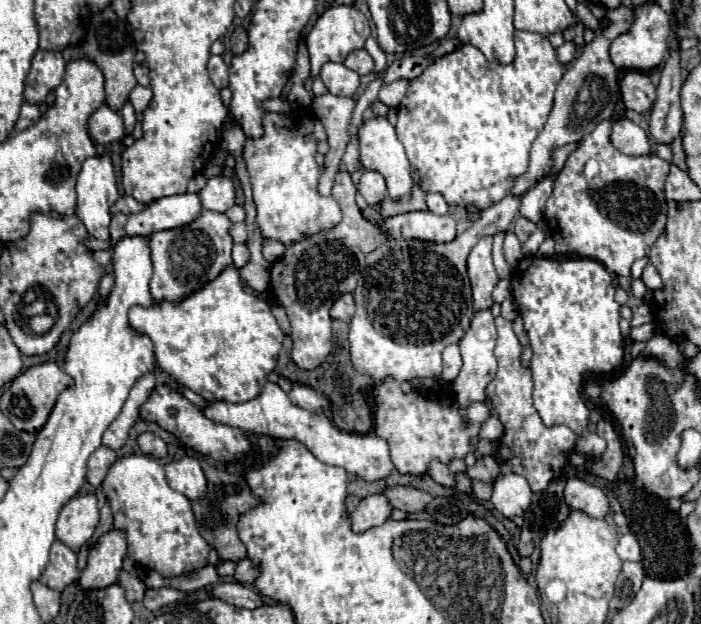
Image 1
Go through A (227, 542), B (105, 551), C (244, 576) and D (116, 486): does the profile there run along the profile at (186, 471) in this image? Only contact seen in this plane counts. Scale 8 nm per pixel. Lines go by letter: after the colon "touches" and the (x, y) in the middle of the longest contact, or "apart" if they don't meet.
A: touches (205, 486)
B: apart
C: apart
D: touches (171, 487)

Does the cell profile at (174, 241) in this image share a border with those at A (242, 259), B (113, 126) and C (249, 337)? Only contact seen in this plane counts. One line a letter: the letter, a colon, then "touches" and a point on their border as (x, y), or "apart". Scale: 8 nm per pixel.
A: touches (231, 254)
B: apart
C: touches (195, 290)

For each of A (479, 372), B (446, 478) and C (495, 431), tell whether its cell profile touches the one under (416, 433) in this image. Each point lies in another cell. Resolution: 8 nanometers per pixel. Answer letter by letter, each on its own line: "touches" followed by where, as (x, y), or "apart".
A: touches (467, 404)
B: touches (432, 461)
C: touches (483, 423)

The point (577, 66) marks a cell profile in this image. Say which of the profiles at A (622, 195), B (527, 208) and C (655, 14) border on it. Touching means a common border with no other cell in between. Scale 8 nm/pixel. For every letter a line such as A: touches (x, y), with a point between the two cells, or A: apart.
A: touches (593, 129)
B: touches (533, 186)
C: touches (617, 37)

